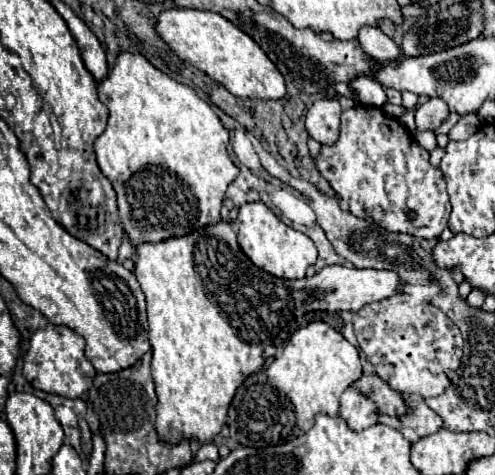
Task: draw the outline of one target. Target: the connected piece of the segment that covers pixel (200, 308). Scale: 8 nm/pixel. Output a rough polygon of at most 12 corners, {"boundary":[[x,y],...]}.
{"boundary":[[228,221],[136,245],[156,431],[212,441],[288,321],[394,271],[278,279]]}

